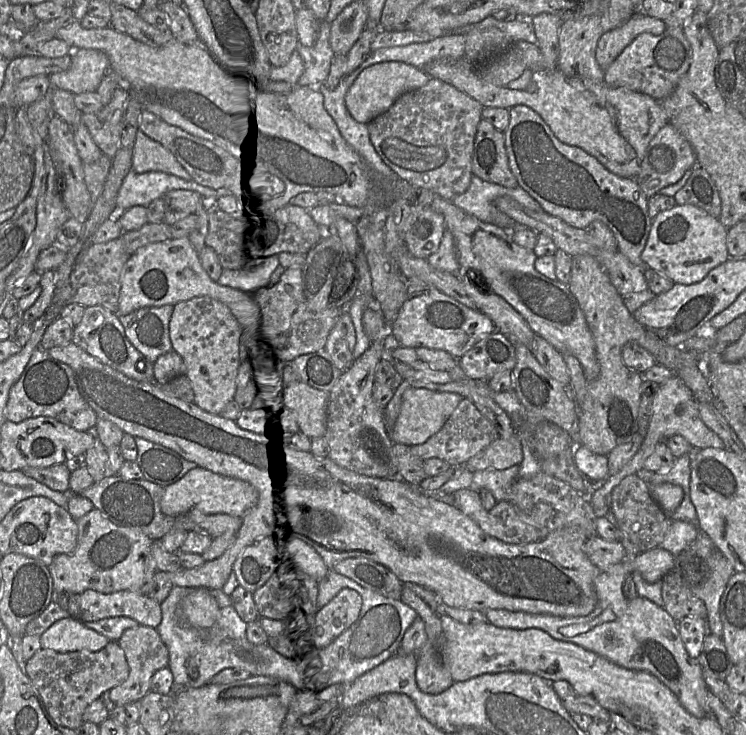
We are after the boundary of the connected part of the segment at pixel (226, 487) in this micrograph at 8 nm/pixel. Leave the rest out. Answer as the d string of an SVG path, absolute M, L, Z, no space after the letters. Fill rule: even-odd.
M198 466L190 469L178 481L164 488L160 506L167 516L177 516L196 509L204 514L243 517L257 503L257 500L258 492L251 484Z

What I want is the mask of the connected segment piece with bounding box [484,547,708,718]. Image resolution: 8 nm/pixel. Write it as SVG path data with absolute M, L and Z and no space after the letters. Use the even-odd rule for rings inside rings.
M656 547L635 557L627 557L621 563L601 571L594 581L597 605L587 616L560 617L498 609L487 610L484 613L487 622L496 627L516 630L541 629L556 640L581 646L619 666L648 672L665 684L690 714L701 718L706 716L706 713L698 701L697 694L708 687L698 660L690 658L686 652L678 623L663 607L640 596L628 600L622 592L625 578L635 571L639 572L645 581L655 583L673 571L674 567L675 557L669 551Z

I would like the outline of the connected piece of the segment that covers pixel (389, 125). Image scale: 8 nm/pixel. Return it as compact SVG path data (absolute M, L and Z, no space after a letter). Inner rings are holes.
M430 78L424 86L401 95L387 111L367 124L370 140L378 155L398 178L414 188L428 189L437 196L451 201L464 193L470 185L473 176L474 141L482 118L482 108L481 103L453 85Z

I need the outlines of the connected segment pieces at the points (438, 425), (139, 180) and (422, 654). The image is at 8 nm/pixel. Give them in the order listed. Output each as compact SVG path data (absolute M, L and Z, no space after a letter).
M425 388L407 389L403 394L400 413L389 430L392 442L407 446L426 442L442 428L462 399L463 397L457 393L438 392Z
M133 169L127 173L116 198L116 215L135 206L147 206L153 200L162 197L171 190L187 189L200 193L205 199L215 199L223 189L203 186L194 180L184 180L161 171L138 173Z
M403 586L401 599L424 621L428 641L418 654L416 683L426 694L440 694L454 683L444 666L440 651L442 646L442 624L440 616L409 587Z

